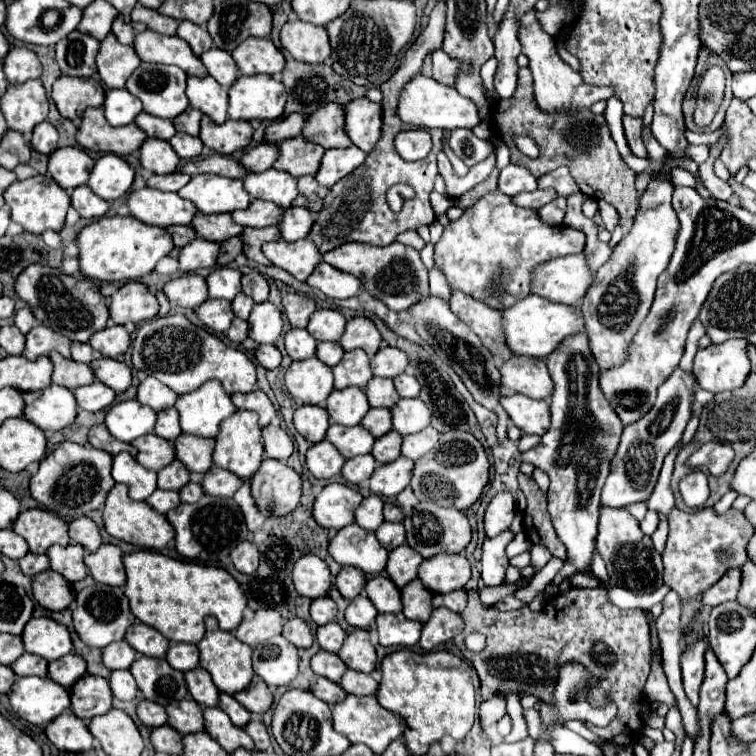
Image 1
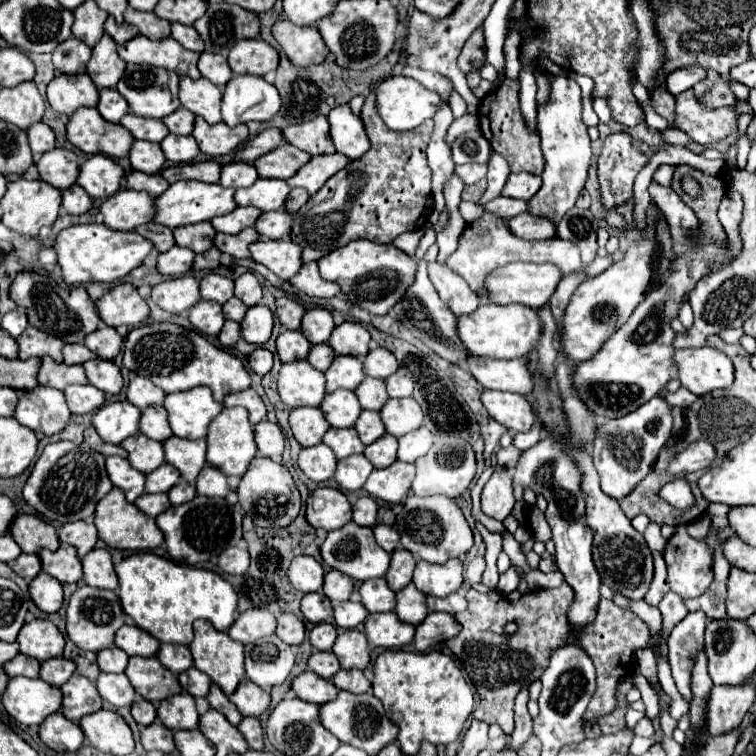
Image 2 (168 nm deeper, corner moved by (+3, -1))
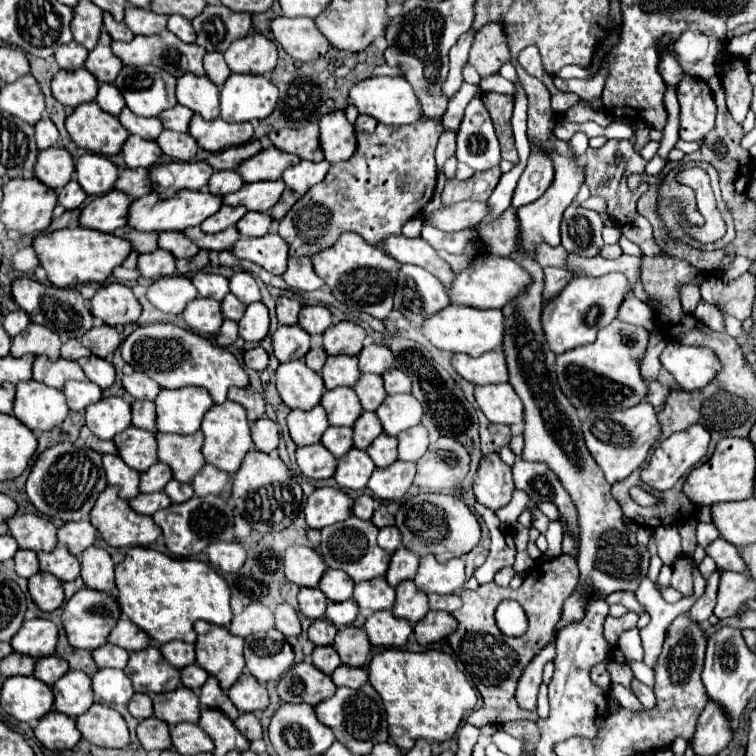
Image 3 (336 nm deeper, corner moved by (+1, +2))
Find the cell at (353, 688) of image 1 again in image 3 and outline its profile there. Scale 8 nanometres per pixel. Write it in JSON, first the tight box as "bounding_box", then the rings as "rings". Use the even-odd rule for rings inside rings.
{"bounding_box":[332,664,368,688],"rings":[[[340,664],[338,670],[332,672],[332,682],[336,686],[348,686],[348,688],[362,688],[368,680],[368,674],[364,668],[352,668],[346,664]]]}

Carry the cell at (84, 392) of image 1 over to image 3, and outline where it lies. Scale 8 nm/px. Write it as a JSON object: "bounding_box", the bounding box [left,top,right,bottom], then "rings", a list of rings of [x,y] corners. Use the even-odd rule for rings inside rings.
{"bounding_box":[64,380,102,410],"rings":[[[70,380],[64,386],[64,396],[66,396],[70,410],[84,410],[86,406],[90,406],[102,398],[102,390],[100,390],[100,386],[88,382],[88,380],[84,380],[84,382]]]}

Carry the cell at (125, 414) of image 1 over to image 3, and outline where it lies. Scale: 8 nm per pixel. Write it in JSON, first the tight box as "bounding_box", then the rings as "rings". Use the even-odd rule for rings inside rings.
{"bounding_box":[86,398,130,440],"rings":[[[102,398],[86,408],[86,426],[100,438],[112,440],[114,434],[130,426],[130,404],[124,398]]]}

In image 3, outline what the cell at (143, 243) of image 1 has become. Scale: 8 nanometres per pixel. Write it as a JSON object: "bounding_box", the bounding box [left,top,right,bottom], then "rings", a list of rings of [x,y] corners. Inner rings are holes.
{"bounding_box":[32,226,130,288],"rings":[[[82,226],[64,228],[50,234],[38,234],[32,240],[32,248],[40,260],[40,266],[46,270],[48,280],[56,288],[72,288],[76,284],[88,284],[88,282],[104,282],[112,274],[112,270],[120,266],[124,258],[130,254],[130,242]]]}

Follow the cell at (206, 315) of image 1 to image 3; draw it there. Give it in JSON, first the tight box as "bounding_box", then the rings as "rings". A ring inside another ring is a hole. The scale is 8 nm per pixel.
{"bounding_box":[182,298,222,334],"rings":[[[194,298],[182,312],[184,322],[196,334],[216,334],[222,326],[220,302],[210,298]]]}

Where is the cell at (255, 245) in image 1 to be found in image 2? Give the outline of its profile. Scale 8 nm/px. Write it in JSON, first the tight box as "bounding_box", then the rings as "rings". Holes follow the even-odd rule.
{"bounding_box":[216,227,258,259],"rings":[[[254,227],[246,229],[246,231],[240,231],[238,235],[226,235],[226,233],[218,233],[216,235],[216,247],[222,251],[222,253],[228,253],[236,259],[250,259],[250,245],[258,239],[258,233]]]}

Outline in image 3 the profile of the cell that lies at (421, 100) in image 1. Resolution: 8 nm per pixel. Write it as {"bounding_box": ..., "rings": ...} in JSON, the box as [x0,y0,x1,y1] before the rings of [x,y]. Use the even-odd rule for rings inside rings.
{"bounding_box":[350,76,418,126],"rings":[[[372,76],[362,82],[356,82],[350,88],[350,102],[358,108],[360,114],[372,116],[378,122],[400,126],[400,124],[412,124],[418,120],[418,98],[414,98],[412,86],[406,82],[406,78],[398,76]]]}

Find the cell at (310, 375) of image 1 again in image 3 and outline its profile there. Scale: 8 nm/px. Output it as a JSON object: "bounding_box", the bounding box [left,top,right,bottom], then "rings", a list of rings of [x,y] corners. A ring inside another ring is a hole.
{"bounding_box":[276,360,326,410],"rings":[[[290,360],[276,370],[276,388],[290,410],[310,410],[326,392],[322,378],[302,360]]]}

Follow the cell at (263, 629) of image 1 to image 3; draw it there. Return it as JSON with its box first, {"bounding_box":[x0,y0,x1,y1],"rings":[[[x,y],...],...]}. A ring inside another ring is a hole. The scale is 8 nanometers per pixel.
{"bounding_box":[230,602,274,636],"rings":[[[252,602],[242,614],[234,616],[230,622],[230,632],[236,636],[250,636],[254,632],[266,632],[274,626],[274,614],[260,602]]]}

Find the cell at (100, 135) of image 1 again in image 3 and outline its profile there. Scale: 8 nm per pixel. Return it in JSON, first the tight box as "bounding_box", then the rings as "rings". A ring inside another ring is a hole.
{"bounding_box":[66,102,128,156],"rings":[[[96,102],[74,108],[66,118],[66,130],[76,146],[102,156],[118,154],[128,138],[128,130],[118,122],[118,118],[98,110]]]}

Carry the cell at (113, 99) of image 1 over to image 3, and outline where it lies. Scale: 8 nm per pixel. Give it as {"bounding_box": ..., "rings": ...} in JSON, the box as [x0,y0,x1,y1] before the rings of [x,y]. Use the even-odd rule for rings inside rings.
{"bounding_box":[96,84,126,116],"rings":[[[100,84],[96,102],[98,102],[98,106],[100,106],[104,112],[108,112],[108,114],[112,114],[112,116],[118,116],[120,110],[126,106],[120,90],[118,90],[114,84]]]}

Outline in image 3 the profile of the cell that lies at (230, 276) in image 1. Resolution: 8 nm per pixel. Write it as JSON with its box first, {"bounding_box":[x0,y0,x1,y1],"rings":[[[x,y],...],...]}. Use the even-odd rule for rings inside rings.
{"bounding_box":[192,272,230,302],"rings":[[[196,272],[192,276],[192,284],[196,286],[198,294],[204,298],[212,298],[222,302],[222,298],[230,292],[228,290],[228,278],[220,274],[206,274],[206,272]]]}

